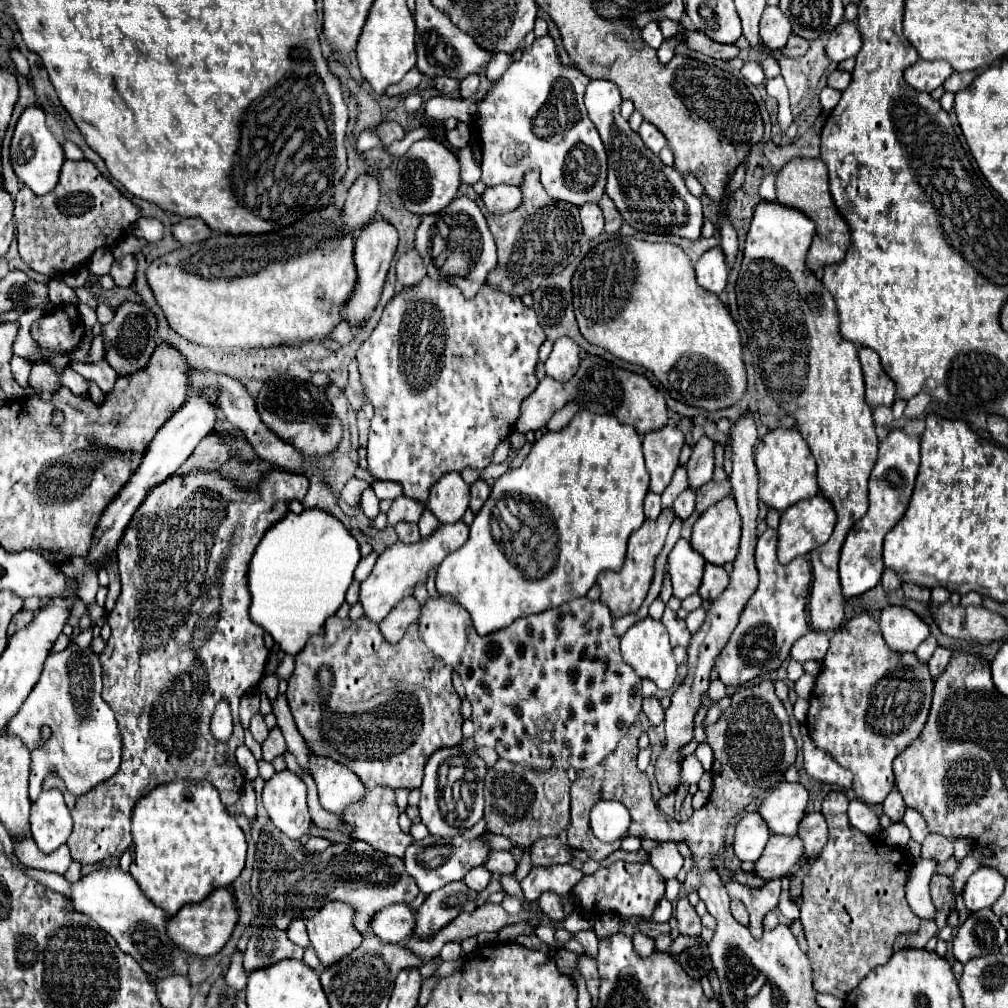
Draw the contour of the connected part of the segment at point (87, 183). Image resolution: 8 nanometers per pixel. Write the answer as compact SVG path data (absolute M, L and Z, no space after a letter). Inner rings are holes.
M66 160L60 182L50 194L36 196L30 188L22 188L14 202L20 258L48 278L60 278L72 268L86 266L98 248L112 248L142 218L140 208L122 196L90 160Z

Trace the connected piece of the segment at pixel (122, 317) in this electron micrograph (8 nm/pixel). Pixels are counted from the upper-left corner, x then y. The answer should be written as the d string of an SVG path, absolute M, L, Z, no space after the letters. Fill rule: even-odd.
M122 302L116 308L114 320L102 328L106 338L106 360L118 374L130 374L146 366L148 358L156 348L156 314L140 302Z

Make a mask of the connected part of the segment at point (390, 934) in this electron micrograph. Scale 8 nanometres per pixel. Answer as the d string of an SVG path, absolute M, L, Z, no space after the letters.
M396 904L380 910L376 918L372 920L372 932L382 940L382 942L392 942L398 944L406 940L414 932L416 924L416 908L410 904Z

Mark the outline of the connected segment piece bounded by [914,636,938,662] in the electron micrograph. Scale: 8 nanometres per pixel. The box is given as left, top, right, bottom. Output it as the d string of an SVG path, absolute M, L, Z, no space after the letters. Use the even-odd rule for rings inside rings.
M930 636L930 638L926 638L926 640L918 646L918 650L916 650L914 654L918 656L918 660L920 660L920 662L928 662L928 658L930 658L930 656L932 656L932 652L936 650L936 646L938 646L936 638L934 638L934 636Z

